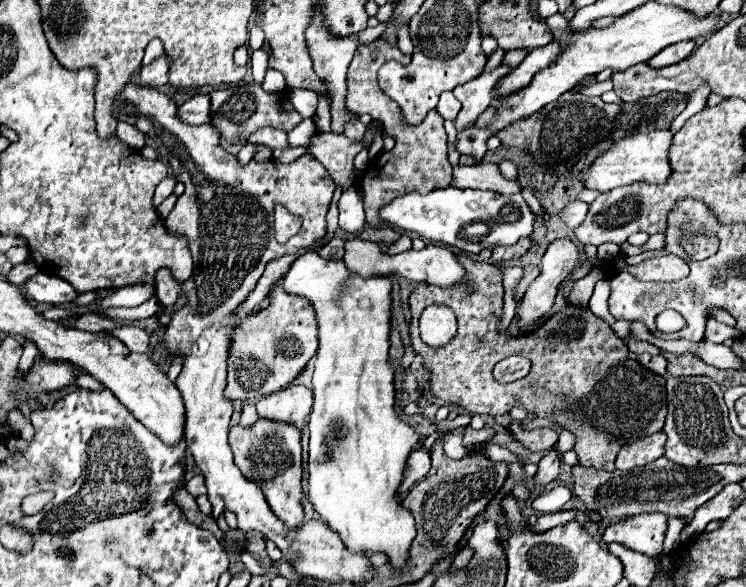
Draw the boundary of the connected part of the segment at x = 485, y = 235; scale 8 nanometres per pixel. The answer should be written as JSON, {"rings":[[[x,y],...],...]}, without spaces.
{"rings":[[[455,186],[429,194],[399,196],[381,208],[379,218],[393,228],[417,232],[427,242],[449,244],[469,254],[479,254],[483,248],[495,248],[497,244],[515,244],[521,236],[533,232],[533,212],[521,194],[503,196],[491,190],[461,190]]]}

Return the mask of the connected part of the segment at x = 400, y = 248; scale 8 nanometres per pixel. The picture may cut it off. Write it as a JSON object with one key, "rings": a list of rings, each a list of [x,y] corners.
{"rings":[[[403,234],[394,244],[389,247],[387,254],[396,255],[410,249],[412,249],[412,241],[407,235]]]}

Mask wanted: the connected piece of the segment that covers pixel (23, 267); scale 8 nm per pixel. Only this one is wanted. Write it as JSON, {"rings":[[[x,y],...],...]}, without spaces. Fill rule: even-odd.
{"rings":[[[34,262],[21,263],[13,266],[6,279],[13,284],[21,286],[27,278],[35,275],[38,271],[39,267]]]}

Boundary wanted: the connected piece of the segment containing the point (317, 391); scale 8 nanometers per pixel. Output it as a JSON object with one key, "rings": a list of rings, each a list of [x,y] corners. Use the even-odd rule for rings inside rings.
{"rings":[[[309,252],[309,254],[303,254],[301,258],[297,258],[293,262],[293,266],[289,268],[289,272],[283,276],[283,288],[285,292],[289,294],[299,294],[299,296],[305,296],[311,300],[311,304],[315,306],[315,316],[317,316],[317,324],[319,324],[319,350],[317,350],[317,356],[315,356],[315,372],[313,372],[313,410],[309,414],[309,432],[311,432],[311,438],[309,438],[309,462],[307,462],[307,470],[309,470],[309,490],[307,490],[307,500],[311,502],[313,510],[325,520],[325,524],[335,532],[339,534],[339,538],[343,540],[343,544],[349,548],[349,552],[353,554],[375,554],[375,552],[383,552],[387,556],[387,562],[393,566],[393,570],[401,570],[405,568],[407,560],[409,560],[409,548],[411,548],[411,542],[415,538],[415,520],[411,516],[409,510],[401,508],[401,502],[399,502],[399,484],[403,480],[403,474],[405,474],[405,468],[407,468],[407,458],[409,454],[417,448],[417,444],[421,442],[421,434],[417,430],[413,430],[407,422],[403,422],[397,412],[395,412],[395,368],[393,364],[389,362],[389,348],[391,348],[391,340],[389,340],[389,334],[391,334],[391,304],[393,304],[393,298],[391,298],[391,280],[389,276],[371,276],[371,278],[349,278],[349,272],[345,268],[345,262],[343,260],[331,260],[331,258],[321,258],[317,256],[317,252]]]}

